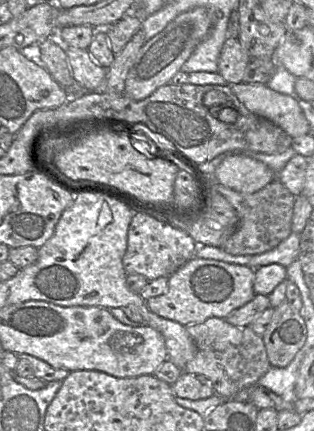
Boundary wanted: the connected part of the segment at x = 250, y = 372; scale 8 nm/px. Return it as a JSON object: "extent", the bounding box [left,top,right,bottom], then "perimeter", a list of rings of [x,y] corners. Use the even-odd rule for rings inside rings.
{"extent":[184,318,271,400],"perimeter":[[[208,318],[202,323],[185,326],[194,344],[196,354],[184,367],[184,372],[193,375],[204,375],[211,383],[214,392],[224,400],[234,400],[234,396],[242,389],[256,385],[257,381],[271,367],[267,357],[262,336],[258,336],[253,330],[247,327],[238,327],[228,323],[223,318]]]}

